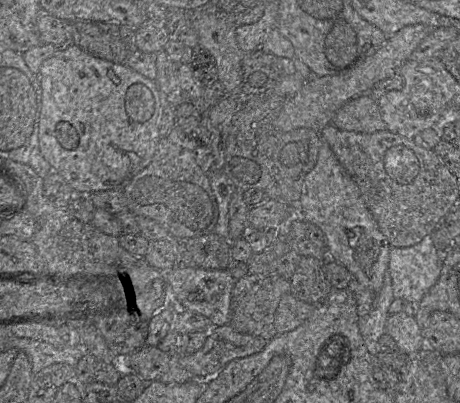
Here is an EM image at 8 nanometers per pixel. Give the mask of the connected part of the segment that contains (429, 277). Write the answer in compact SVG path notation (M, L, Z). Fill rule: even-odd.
M431 234L409 247L391 247L387 271L392 279L394 298L419 304L425 293L438 281L442 265L443 253L434 246Z

